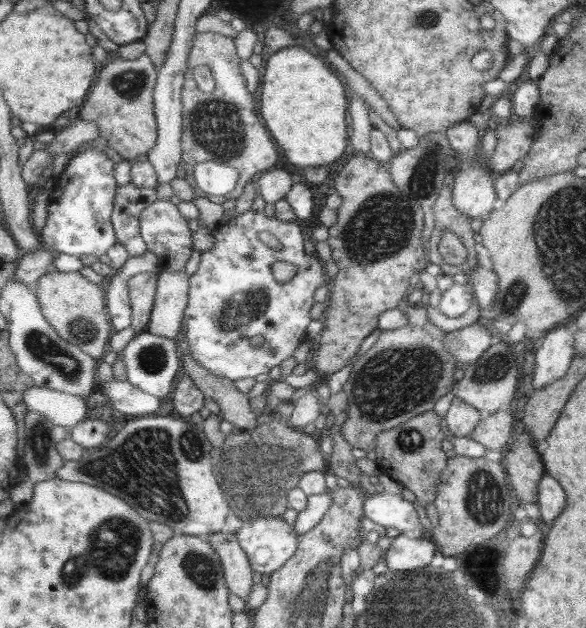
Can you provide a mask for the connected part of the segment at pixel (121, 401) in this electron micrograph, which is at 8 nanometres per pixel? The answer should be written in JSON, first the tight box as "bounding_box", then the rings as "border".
{"bounding_box":[96,377,162,416],"border":[[[116,377],[101,383],[97,383],[96,390],[101,390],[109,398],[110,408],[120,413],[136,414],[136,416],[155,415],[154,412],[162,406],[161,399],[140,390],[127,380],[122,382]]]}

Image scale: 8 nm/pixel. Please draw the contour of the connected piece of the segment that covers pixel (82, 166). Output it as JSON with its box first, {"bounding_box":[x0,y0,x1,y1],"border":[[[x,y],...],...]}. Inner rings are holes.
{"bounding_box":[40,148,119,257],"border":[[[101,148],[86,149],[69,160],[62,172],[56,175],[55,186],[49,192],[46,226],[41,231],[40,237],[43,246],[55,253],[78,257],[82,254],[94,254],[94,256],[99,257],[108,252],[108,249],[117,241],[111,216],[113,214],[114,197],[119,184],[115,181],[113,170],[114,162],[108,158]]]}

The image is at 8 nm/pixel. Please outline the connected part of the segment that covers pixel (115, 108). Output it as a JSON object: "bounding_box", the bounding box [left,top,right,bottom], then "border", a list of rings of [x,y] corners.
{"bounding_box":[78,53,158,160],"border":[[[146,53],[135,60],[113,57],[99,67],[94,84],[80,107],[78,118],[98,126],[100,137],[108,141],[107,146],[126,160],[146,156],[156,146],[158,128],[153,91],[157,72]]]}

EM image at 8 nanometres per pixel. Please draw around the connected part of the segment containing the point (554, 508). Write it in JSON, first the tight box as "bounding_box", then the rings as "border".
{"bounding_box":[537,472,566,524],"border":[[[547,472],[542,475],[537,486],[537,504],[540,508],[540,518],[546,524],[552,524],[566,504],[566,494],[562,486],[552,476],[548,476]]]}

